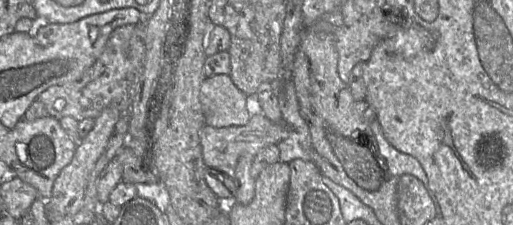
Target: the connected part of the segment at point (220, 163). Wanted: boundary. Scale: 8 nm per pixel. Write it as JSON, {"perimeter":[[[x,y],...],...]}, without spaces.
{"perimeter":[[[262,113],[251,116],[248,123],[242,126],[215,128],[205,124],[199,133],[205,165],[217,169],[231,178],[235,174],[238,159],[242,155],[256,156],[264,147],[271,144],[278,145],[280,141],[288,136],[289,128],[286,125],[275,124]]]}

